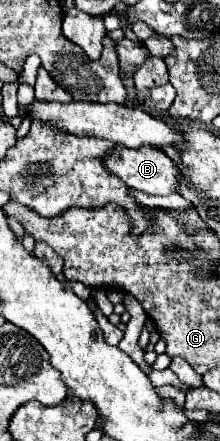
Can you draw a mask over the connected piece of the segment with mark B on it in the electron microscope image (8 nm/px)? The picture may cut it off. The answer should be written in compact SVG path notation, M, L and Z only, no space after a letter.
M115 145L115 149L103 155L103 165L105 169L109 169L111 175L119 177L129 189L137 189L147 195L169 195L175 193L179 185L177 167L169 163L169 157L165 157L165 153L161 153L159 149L149 149L149 145L141 145L139 149L127 149L123 145Z

